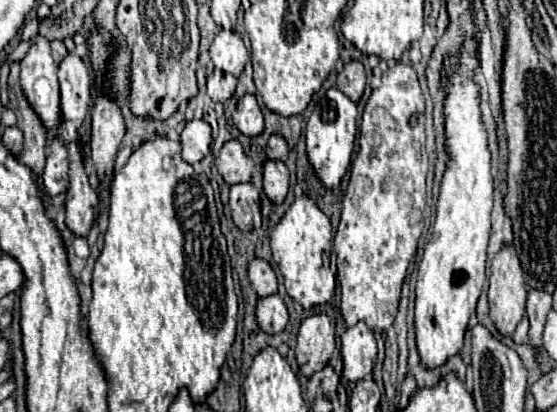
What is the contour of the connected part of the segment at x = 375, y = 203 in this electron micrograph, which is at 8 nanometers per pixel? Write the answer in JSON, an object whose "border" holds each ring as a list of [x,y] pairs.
{"border":[[[396,62],[382,72],[382,86],[372,90],[360,122],[360,150],[352,162],[352,174],[342,200],[340,226],[333,238],[337,256],[337,280],[342,288],[340,310],[346,326],[364,320],[370,330],[386,330],[392,326],[406,268],[416,254],[416,244],[422,234],[422,214],[426,208],[426,172],[428,154],[424,146],[424,94],[412,66]]]}

